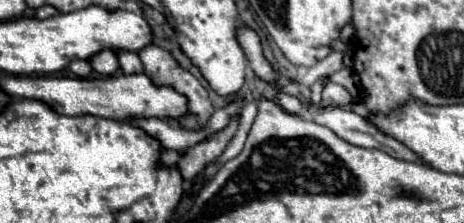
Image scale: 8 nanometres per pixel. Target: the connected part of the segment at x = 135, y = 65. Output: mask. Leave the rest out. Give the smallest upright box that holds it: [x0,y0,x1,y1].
[118,51,142,75]

